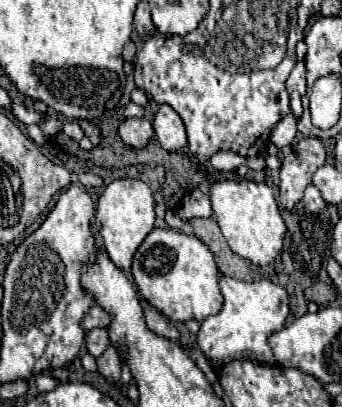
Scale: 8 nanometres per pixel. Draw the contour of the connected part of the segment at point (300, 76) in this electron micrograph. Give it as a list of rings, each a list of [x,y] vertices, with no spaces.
[[[297,61],[293,67],[289,79],[287,79],[287,91],[291,97],[291,111],[295,117],[301,117],[301,95],[306,93],[306,67],[303,61]]]

